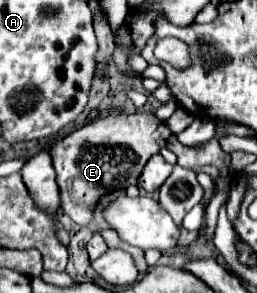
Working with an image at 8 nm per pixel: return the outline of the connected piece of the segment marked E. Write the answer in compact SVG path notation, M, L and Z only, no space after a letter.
M135 112L135 114L121 114L121 116L103 116L99 120L93 120L81 128L77 128L75 132L67 134L61 140L55 140L49 148L49 154L53 158L53 168L57 172L57 186L61 192L61 206L65 210L65 214L71 220L77 220L79 224L87 224L91 220L93 208L99 202L101 196L113 192L113 190L123 190L129 184L137 184L137 178L145 166L145 162L157 154L161 150L161 146L167 146L177 156L177 164L185 168L193 168L193 166L212 165L219 170L230 166L231 156L225 152L221 152L219 142L215 138L211 138L209 142L201 144L201 146L181 146L177 142L175 135L171 135L171 130L155 118L155 114L149 112Z

